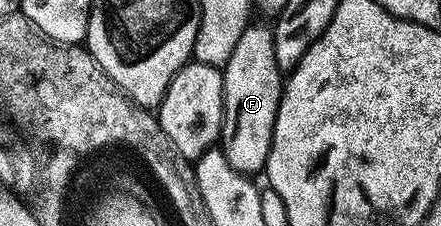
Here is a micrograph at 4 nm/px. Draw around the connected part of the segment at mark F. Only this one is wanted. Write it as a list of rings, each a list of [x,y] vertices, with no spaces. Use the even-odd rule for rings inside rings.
[[[257,22],[247,26],[244,34],[240,34],[240,42],[236,42],[236,50],[232,50],[232,58],[228,58],[221,73],[224,82],[224,114],[220,151],[236,171],[261,173],[268,162],[284,87],[284,74],[276,62],[273,27],[265,28]]]

